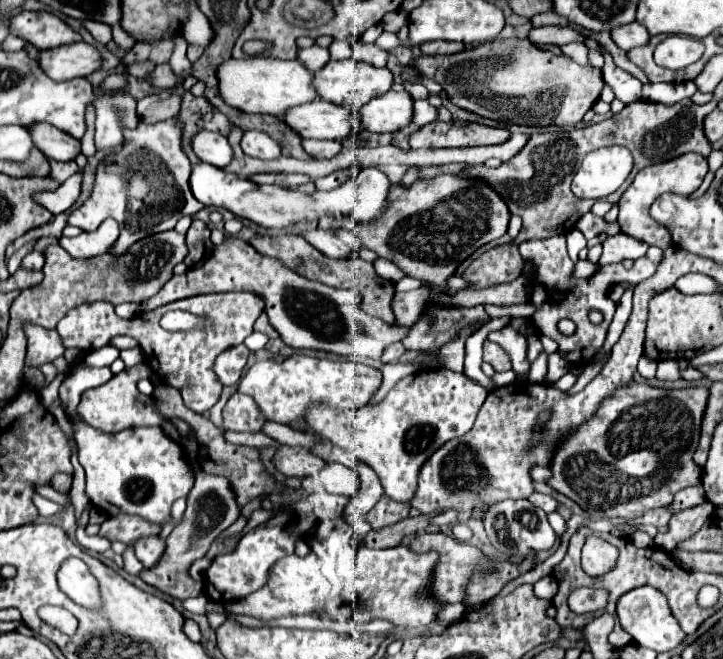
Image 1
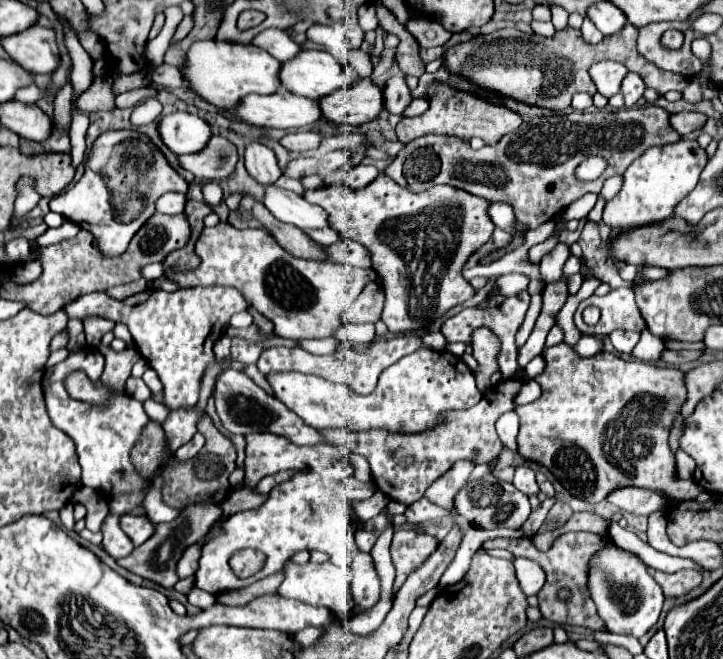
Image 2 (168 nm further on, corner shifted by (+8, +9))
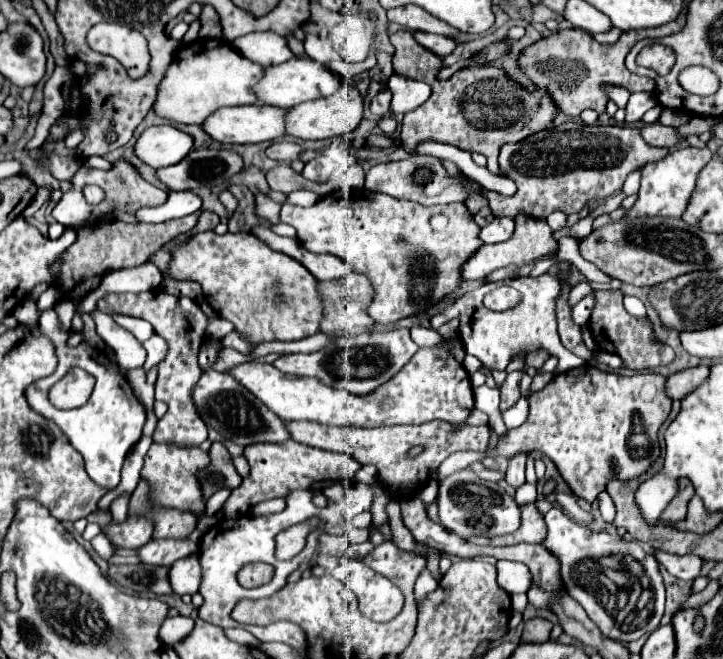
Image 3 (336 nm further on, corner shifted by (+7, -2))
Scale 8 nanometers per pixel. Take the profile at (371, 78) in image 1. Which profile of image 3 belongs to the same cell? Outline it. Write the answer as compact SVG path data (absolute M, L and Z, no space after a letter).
M291 58L285 64L277 64L275 68L265 68L265 76L261 78L261 82L257 84L255 94L261 98L263 104L269 106L279 106L279 108L293 108L297 104L303 104L307 100L317 100L317 98L327 98L333 96L335 92L339 92L341 82L337 78L337 74L333 74L331 70L327 70L323 64L315 62L315 60L305 60L305 58Z

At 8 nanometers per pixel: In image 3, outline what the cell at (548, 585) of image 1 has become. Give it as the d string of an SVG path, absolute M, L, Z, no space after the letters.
M501 560L501 562L497 562L497 572L499 572L499 576L497 576L499 586L503 586L509 594L527 594L531 576L529 576L529 568L525 568L525 564Z

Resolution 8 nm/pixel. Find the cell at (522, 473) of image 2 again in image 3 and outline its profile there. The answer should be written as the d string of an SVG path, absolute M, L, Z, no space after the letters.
M517 454L509 460L509 468L505 472L505 480L509 486L519 488L525 484L525 460L527 460L525 454Z

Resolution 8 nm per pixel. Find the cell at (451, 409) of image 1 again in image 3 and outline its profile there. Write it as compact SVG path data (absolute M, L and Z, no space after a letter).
M445 344L439 348L419 348L413 360L397 374L393 380L377 388L369 396L353 396L345 390L329 388L315 378L297 378L281 374L271 364L247 362L231 368L229 372L269 410L273 410L281 420L305 420L325 426L355 426L355 428L379 428L397 424L425 424L431 420L445 420L451 424L463 424L475 404L469 374L461 364L457 364Z

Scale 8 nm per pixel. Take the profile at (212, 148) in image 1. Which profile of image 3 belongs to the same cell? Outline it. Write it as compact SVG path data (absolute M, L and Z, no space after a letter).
M163 124L147 128L139 136L135 144L135 154L149 166L163 168L185 160L185 156L193 150L193 144L193 136L175 126Z

